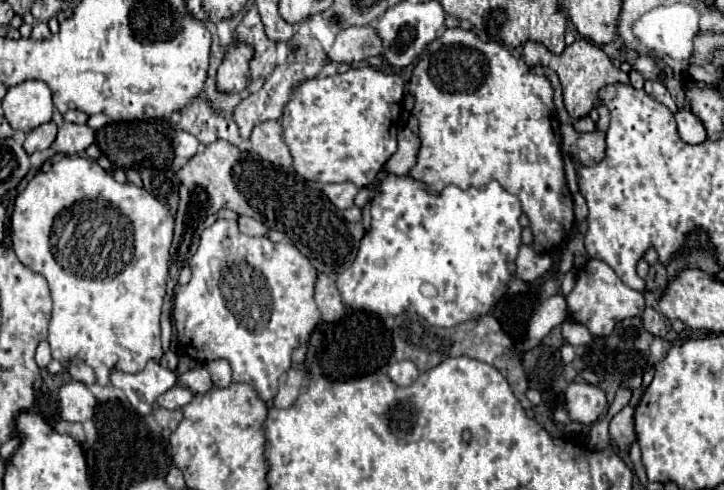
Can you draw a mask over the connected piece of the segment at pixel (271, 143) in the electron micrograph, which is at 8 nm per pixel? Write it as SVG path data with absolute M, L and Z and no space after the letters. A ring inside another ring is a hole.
M266 120L266 122L256 124L250 134L252 152L258 154L262 160L272 162L274 166L290 168L292 156L290 156L288 146L284 144L280 134L282 134L280 120Z

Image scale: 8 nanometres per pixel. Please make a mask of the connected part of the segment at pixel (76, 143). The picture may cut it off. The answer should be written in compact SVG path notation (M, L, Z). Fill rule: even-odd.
M66 122L60 130L58 136L52 144L52 150L58 154L82 154L90 144L94 142L94 130L86 124L74 124L74 122Z

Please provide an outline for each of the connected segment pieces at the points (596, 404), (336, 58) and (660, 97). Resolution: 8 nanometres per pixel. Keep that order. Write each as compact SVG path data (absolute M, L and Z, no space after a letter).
M572 382L566 390L564 404L570 420L582 424L594 424L606 410L606 394L588 382Z
M350 26L336 36L330 52L326 54L330 62L346 62L354 64L370 56L378 56L382 52L380 38L370 26Z
M648 80L648 82L644 84L644 92L646 92L648 96L652 96L654 100L658 100L658 102L666 104L672 112L678 112L678 110L680 110L680 108L676 106L676 102L672 100L670 92L666 90L666 86L664 86L662 82L652 82L652 80Z

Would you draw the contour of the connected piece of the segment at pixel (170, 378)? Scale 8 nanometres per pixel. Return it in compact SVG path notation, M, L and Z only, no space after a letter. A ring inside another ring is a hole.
M154 360L148 362L148 368L144 368L138 374L124 374L124 372L112 372L112 386L120 388L130 404L142 414L148 416L152 412L152 406L160 394L176 386L178 376Z

